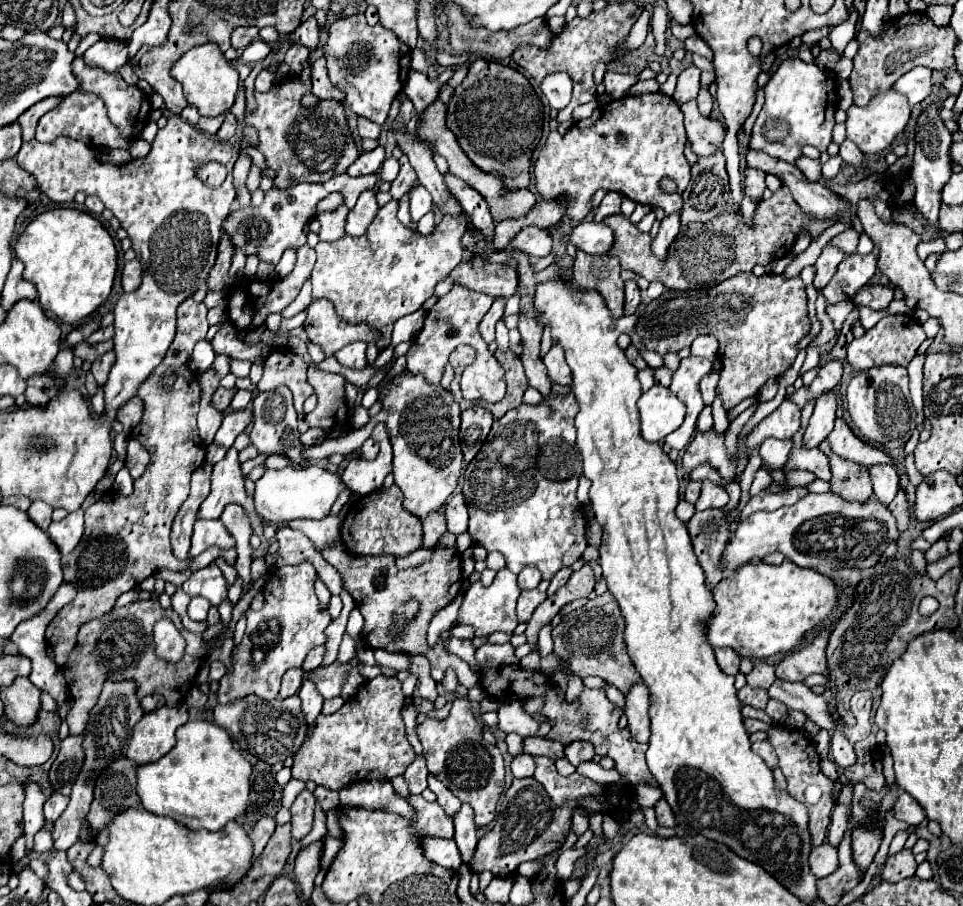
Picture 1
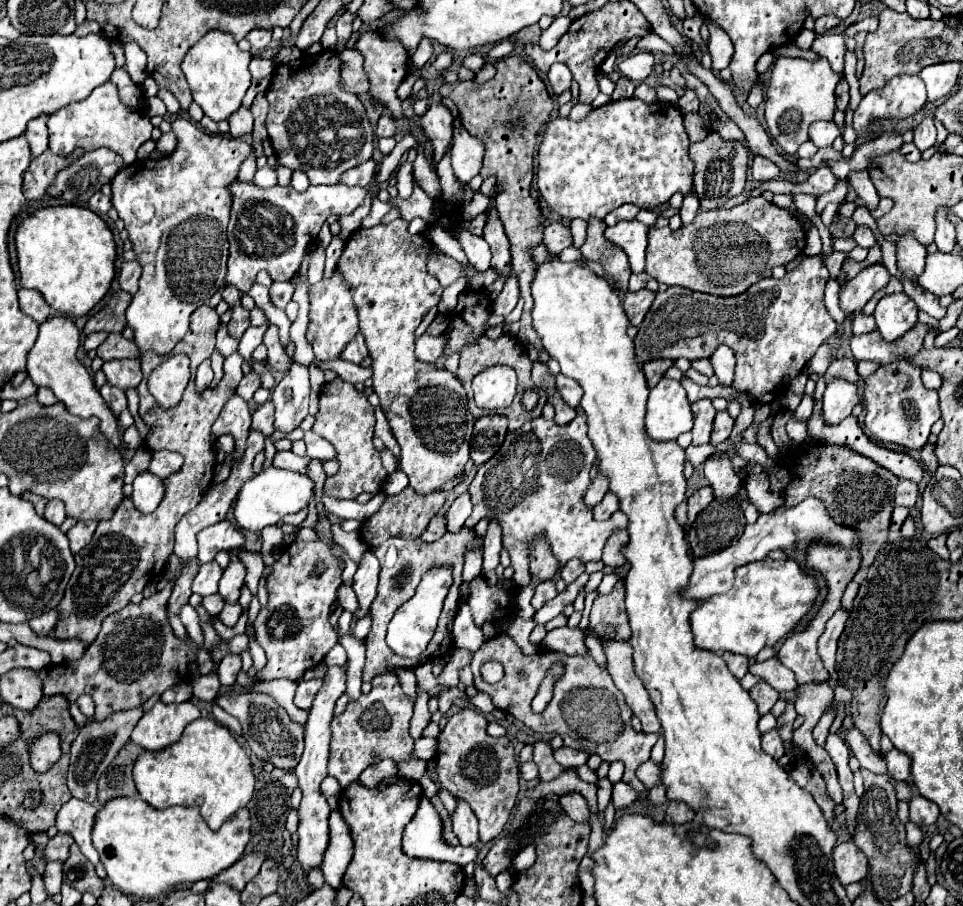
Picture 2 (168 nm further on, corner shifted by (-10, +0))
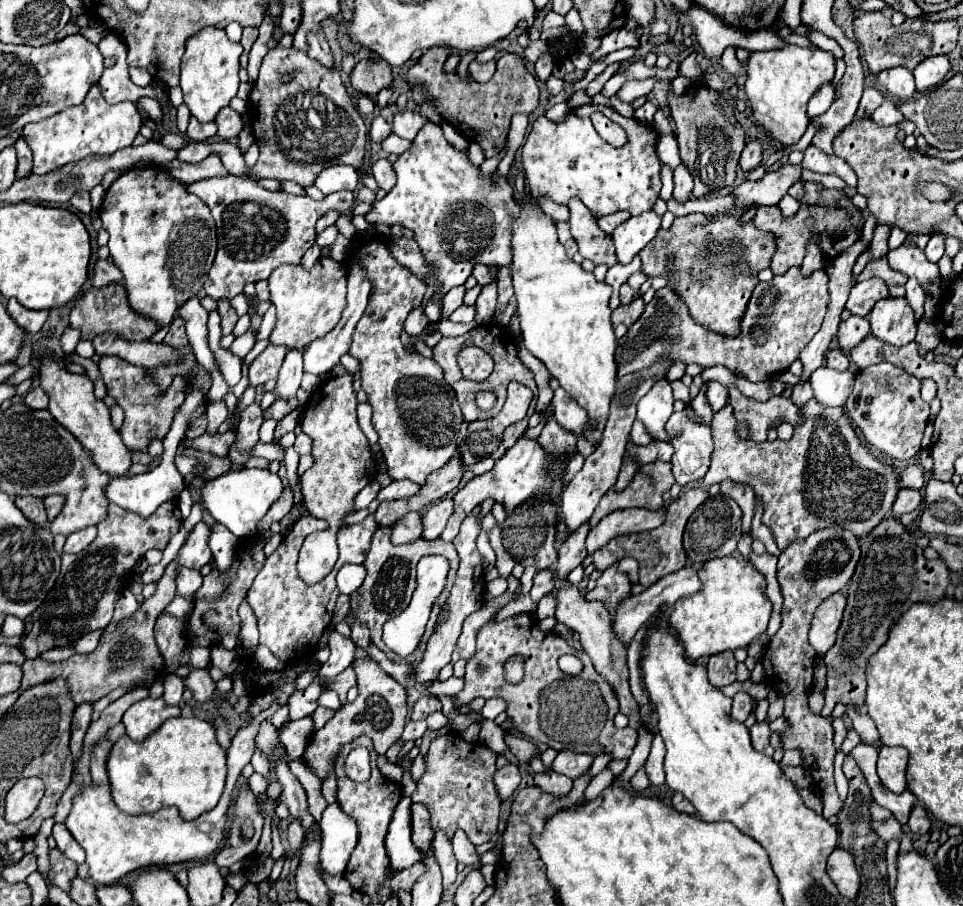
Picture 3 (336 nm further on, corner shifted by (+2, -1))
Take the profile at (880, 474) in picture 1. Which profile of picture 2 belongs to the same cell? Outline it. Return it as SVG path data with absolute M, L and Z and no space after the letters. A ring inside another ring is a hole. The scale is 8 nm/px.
M900 480L900 484L896 486L896 504L914 508L916 500L918 500L918 484L910 480Z

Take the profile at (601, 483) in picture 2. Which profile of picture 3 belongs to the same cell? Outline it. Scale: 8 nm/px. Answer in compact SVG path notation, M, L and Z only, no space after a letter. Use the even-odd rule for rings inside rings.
M664 359L664 361L654 363L648 369L642 369L638 373L630 373L630 375L618 379L616 395L614 395L612 405L610 405L610 417L608 417L608 423L606 423L606 429L604 429L604 437L602 437L600 445L596 447L596 451L586 459L584 467L576 473L576 477L568 483L568 487L562 493L562 509L560 511L562 511L562 517L564 517L570 531L578 529L584 521L588 521L592 517L600 497L608 489L612 489L612 485L616 483L618 471L622 467L622 457L624 457L624 451L626 451L626 445L628 445L630 427L634 423L634 417L636 417L636 403L640 401L640 397L644 397L648 393L648 389L656 381L666 377L666 371L668 371L670 365L672 365L672 361Z

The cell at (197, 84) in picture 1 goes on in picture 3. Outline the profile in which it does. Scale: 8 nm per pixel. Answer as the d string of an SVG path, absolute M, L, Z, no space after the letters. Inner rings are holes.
M206 27L186 41L186 53L182 57L180 69L180 87L184 93L184 103L200 123L214 121L216 113L236 97L240 83L240 55L242 45L228 41L224 29Z

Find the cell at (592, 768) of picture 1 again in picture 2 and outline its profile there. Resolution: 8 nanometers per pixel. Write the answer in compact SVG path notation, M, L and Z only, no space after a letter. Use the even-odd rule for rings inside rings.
M648 760L636 770L636 776L650 790L650 788L654 788L654 784L662 782L662 764L656 764L654 760Z

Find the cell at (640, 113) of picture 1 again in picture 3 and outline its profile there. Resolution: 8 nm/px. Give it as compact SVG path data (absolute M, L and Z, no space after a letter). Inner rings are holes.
M590 103L574 107L562 123L538 117L522 147L522 167L530 187L530 201L538 203L540 197L546 197L558 205L568 205L568 201L576 197L590 209L596 219L616 211L628 211L630 215L644 213L652 209L662 189L662 161L658 157L656 143L658 131L654 125L640 123L634 117L626 119L616 109L606 105L600 107ZM594 111L602 111L608 119L626 131L626 145L612 147L596 133L590 121Z

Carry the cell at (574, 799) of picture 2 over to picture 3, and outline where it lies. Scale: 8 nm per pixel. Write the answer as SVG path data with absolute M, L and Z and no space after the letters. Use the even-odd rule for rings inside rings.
M548 769L548 773L544 773L544 775L536 775L534 783L544 793L550 793L554 797L566 797L570 793L570 789L572 789L572 779L560 775L560 773L552 771L552 769Z

